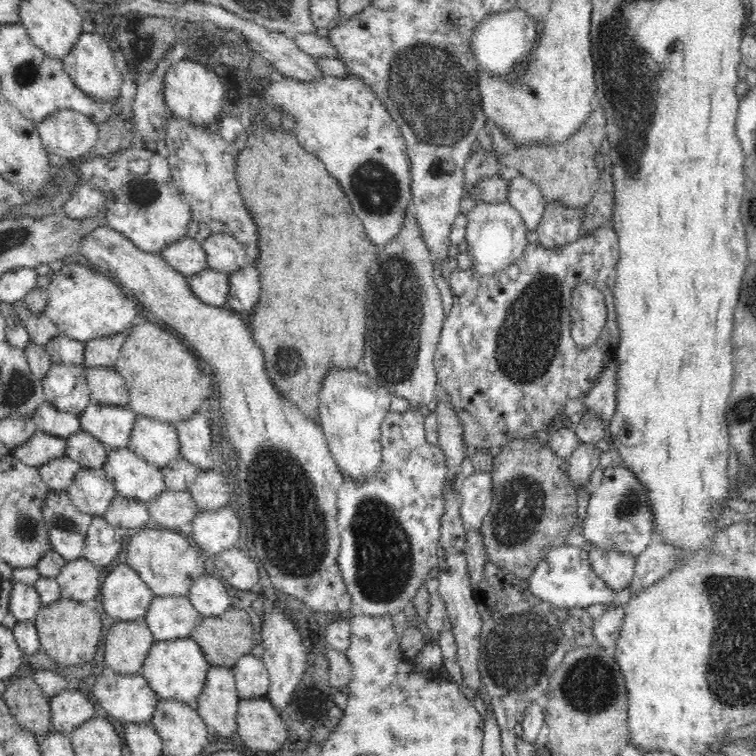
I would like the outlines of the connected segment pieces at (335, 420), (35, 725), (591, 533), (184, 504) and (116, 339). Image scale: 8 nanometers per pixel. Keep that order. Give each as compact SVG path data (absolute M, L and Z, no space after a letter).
M335 369L321 384L319 417L321 429L344 478L366 480L376 476L382 460L381 424L390 409L393 394L357 369Z
M30 677L7 681L2 699L14 715L17 723L40 737L53 732L51 728L51 708L48 695Z
M618 463L603 470L601 484L591 489L587 516L583 520L585 540L594 547L638 556L650 542L654 526L647 490L624 464Z
M166 489L146 504L149 515L160 528L178 531L181 526L192 524L200 511L196 501L189 492Z
M128 331L114 336L104 336L85 343L84 367L115 368L118 357L121 355Z

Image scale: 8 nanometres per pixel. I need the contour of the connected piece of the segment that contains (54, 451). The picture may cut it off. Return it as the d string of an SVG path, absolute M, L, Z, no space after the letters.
M36 430L28 442L10 451L10 454L24 464L41 467L49 460L66 455L66 448L68 448L67 439Z

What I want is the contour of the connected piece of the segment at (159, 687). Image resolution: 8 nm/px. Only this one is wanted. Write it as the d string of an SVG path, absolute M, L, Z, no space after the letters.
M190 636L155 641L148 651L139 673L148 681L160 699L179 700L196 709L198 697L205 687L207 672L211 666L200 645Z

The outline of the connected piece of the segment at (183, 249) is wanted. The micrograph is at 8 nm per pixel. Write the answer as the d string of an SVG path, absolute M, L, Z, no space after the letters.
M188 236L164 247L159 254L174 270L188 278L208 268L202 243Z

